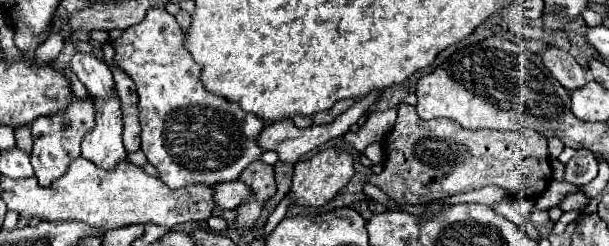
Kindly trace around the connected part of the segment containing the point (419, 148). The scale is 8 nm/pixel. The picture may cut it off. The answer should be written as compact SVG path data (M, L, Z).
M410 104L398 106L398 118L392 130L384 136L384 170L370 176L370 184L378 186L398 204L428 204L458 192L470 192L482 186L500 186L516 198L540 196L552 180L552 166L548 156L548 136L532 130L466 130L452 120L420 120L416 108Z

